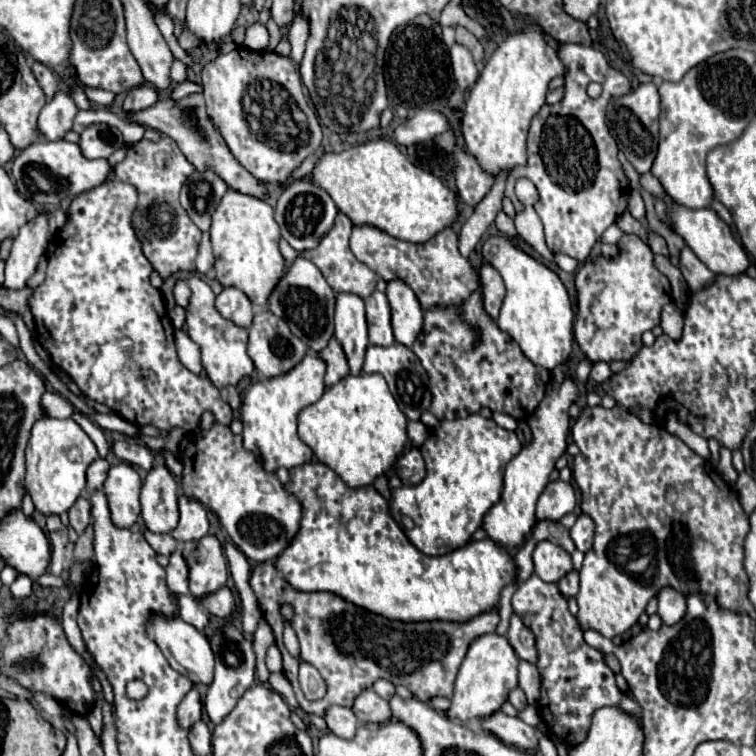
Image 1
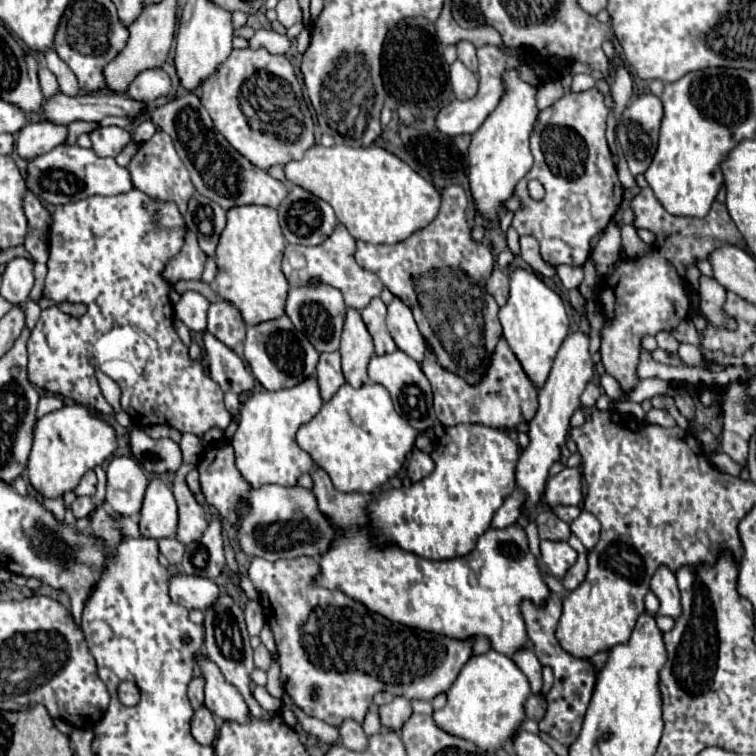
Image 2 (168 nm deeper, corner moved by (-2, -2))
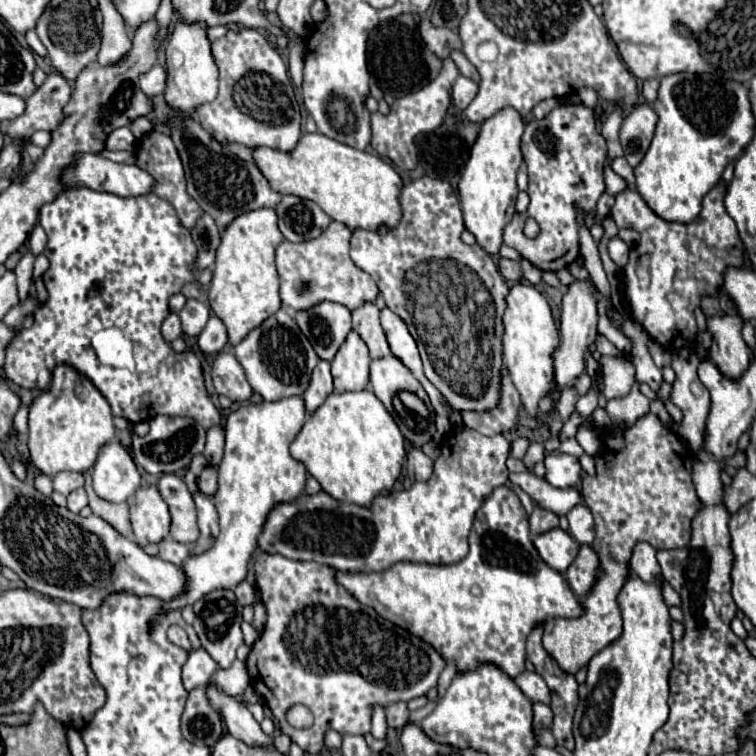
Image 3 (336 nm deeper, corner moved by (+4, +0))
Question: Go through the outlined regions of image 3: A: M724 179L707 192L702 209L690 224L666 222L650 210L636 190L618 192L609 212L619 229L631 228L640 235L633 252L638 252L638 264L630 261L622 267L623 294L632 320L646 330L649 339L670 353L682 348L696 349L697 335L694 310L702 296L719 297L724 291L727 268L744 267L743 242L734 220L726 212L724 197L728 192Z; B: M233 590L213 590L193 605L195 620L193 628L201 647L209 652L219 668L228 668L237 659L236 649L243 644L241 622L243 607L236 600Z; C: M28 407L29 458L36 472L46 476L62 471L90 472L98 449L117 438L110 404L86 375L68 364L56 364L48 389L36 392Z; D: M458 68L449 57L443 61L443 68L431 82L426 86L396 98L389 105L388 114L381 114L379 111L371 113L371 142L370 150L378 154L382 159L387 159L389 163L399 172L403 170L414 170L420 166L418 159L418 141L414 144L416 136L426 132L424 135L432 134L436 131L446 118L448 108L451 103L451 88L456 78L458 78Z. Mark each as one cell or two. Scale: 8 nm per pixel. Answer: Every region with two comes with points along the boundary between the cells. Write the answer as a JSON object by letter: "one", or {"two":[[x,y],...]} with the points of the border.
{"A":"one","B":"one","C":"one","D":"one"}

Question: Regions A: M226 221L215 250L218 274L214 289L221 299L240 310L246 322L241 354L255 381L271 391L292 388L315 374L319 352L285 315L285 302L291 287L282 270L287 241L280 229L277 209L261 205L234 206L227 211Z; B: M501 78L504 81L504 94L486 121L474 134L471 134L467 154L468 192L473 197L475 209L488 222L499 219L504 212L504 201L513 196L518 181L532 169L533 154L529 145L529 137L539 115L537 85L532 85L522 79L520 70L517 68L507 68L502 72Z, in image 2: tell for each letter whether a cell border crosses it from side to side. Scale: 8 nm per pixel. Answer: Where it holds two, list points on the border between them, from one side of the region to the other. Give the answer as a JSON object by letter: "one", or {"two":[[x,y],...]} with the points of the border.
{"A":{"two":[[284,315],[265,320],[247,325]]},"B":"one"}

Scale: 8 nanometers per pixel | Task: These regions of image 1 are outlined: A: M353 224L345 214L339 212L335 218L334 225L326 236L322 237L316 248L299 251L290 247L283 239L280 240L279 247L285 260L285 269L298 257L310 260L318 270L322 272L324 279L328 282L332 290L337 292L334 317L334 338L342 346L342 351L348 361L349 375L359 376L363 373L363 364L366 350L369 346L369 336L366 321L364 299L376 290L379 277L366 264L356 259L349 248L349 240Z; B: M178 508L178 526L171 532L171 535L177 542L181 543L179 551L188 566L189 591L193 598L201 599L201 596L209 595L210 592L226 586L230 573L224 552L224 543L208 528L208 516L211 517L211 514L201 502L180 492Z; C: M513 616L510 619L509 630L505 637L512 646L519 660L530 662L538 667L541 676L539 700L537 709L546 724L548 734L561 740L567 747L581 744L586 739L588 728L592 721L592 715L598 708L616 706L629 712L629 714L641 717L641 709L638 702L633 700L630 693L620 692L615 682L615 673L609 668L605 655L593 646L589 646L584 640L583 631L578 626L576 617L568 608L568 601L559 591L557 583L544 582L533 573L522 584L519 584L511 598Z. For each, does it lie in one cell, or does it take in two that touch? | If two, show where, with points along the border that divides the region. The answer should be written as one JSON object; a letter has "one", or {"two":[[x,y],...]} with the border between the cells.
{"A":{"two":[[337,293],[355,293],[363,299]]},"B":{"two":[[210,532],[199,539],[192,539],[181,543]]},"C":{"two":[[513,614],[533,634],[537,653],[535,664]]}}

